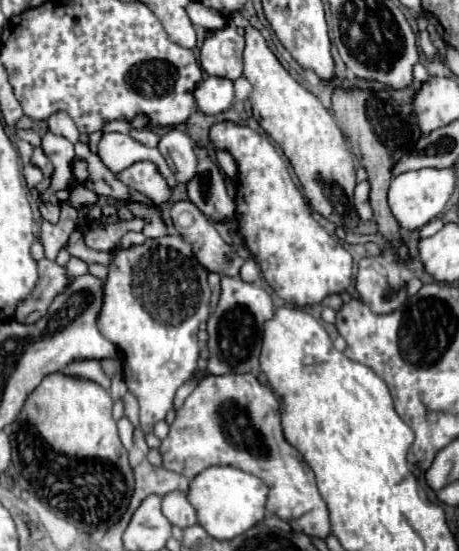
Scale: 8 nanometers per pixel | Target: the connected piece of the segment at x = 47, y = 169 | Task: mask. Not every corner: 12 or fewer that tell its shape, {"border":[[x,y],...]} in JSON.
{"border":[[40,147],[34,149],[32,163],[52,175],[52,163]]}

